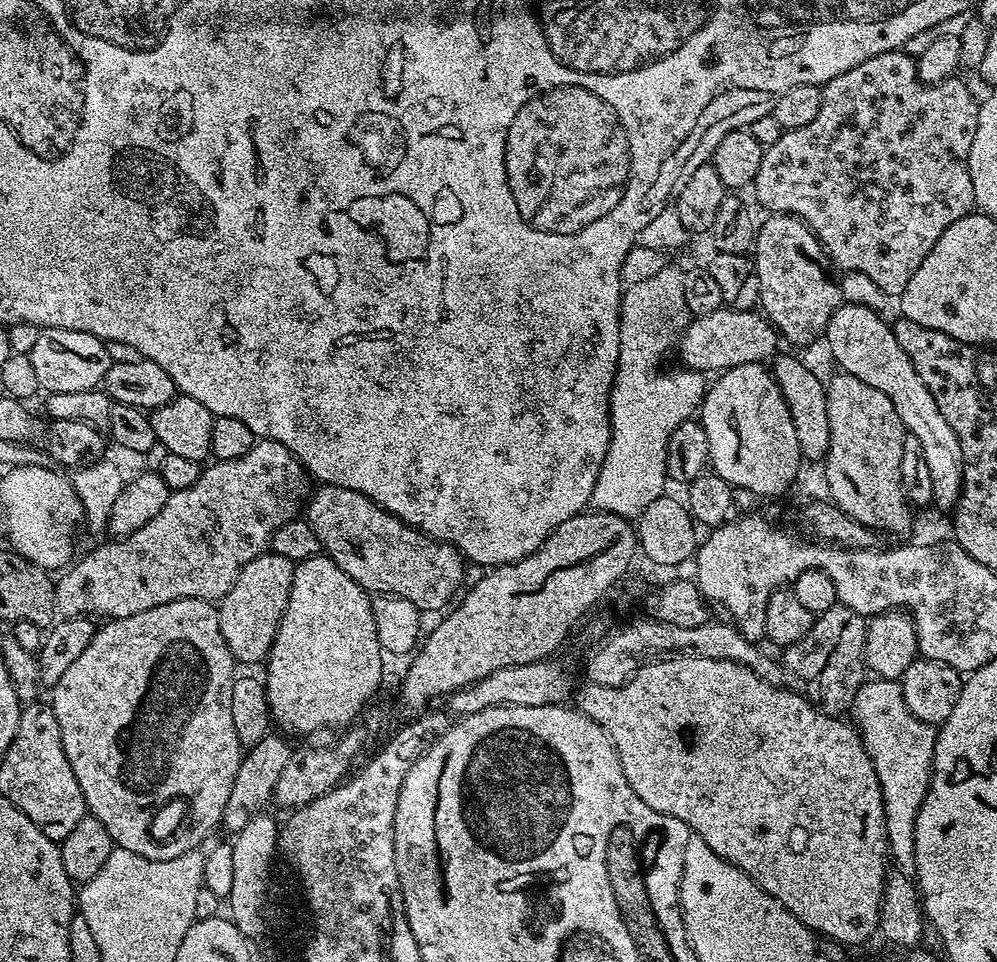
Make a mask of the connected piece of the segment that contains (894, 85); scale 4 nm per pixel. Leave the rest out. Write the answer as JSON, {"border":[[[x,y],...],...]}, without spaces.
{"border":[[[897,50],[883,52],[874,58],[866,58],[866,62],[858,62],[850,70],[830,78],[821,87],[822,104],[818,106],[818,114],[814,120],[801,128],[790,128],[781,131],[780,137],[767,145],[756,167],[756,200],[772,214],[787,214],[796,216],[808,225],[809,230],[818,238],[824,247],[829,261],[836,264],[844,272],[861,272],[876,288],[881,288],[886,295],[898,298],[902,290],[906,290],[906,282],[914,275],[914,270],[922,266],[922,258],[934,250],[934,242],[942,238],[942,230],[958,218],[969,215],[973,211],[976,199],[974,198],[974,182],[970,180],[970,146],[974,146],[974,134],[978,130],[980,121],[981,101],[972,97],[972,92],[960,81],[960,78],[949,78],[937,84],[923,84],[916,69],[916,60],[907,56],[907,51]]]}

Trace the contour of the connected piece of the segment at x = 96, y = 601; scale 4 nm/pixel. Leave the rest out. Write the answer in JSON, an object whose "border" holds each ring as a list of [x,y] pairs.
{"border":[[[257,439],[255,446],[246,450],[242,458],[209,463],[201,471],[198,482],[186,486],[186,490],[172,492],[166,506],[162,506],[146,526],[134,530],[129,536],[109,539],[109,544],[100,544],[80,561],[77,559],[63,573],[65,576],[55,581],[57,613],[61,617],[104,616],[100,618],[117,620],[182,598],[223,600],[241,570],[254,558],[265,555],[276,531],[301,515],[310,496],[308,482],[308,469],[277,440]]]}

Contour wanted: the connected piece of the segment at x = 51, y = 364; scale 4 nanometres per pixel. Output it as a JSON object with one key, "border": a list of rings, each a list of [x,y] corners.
{"border":[[[41,328],[31,358],[40,387],[48,394],[100,388],[113,363],[110,354],[106,354],[105,341],[85,332],[61,328]]]}

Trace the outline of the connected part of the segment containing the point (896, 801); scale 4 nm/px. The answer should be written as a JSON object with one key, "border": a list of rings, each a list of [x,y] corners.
{"border":[[[879,678],[865,681],[856,691],[853,714],[857,731],[863,738],[875,774],[878,775],[879,785],[882,786],[889,853],[893,865],[907,876],[915,875],[916,820],[929,788],[937,729],[935,725],[924,723],[910,714],[899,681]]]}

